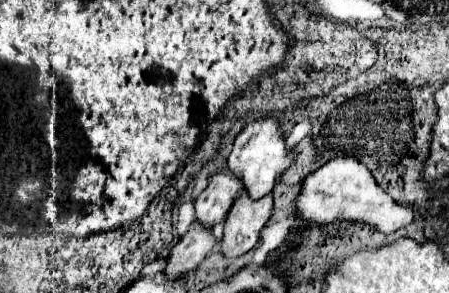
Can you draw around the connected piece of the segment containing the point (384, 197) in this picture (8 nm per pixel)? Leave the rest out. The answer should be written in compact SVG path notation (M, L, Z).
M335 156L325 162L319 170L309 174L303 182L303 190L295 200L295 214L307 224L327 224L335 220L359 220L373 224L379 232L391 234L413 220L413 210L399 206L393 198L383 192L373 180L369 168L353 156Z

